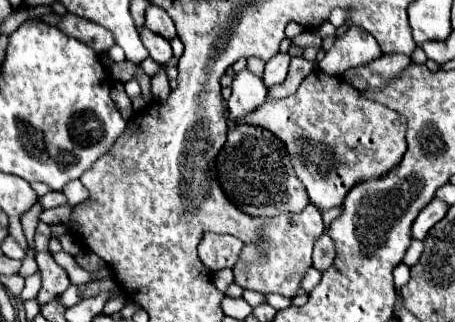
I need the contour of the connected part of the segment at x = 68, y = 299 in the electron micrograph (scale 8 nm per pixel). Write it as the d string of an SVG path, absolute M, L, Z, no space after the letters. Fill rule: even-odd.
M70 286L62 296L60 296L60 302L64 302L64 306L74 306L74 304L78 304L82 300L82 294L80 294L80 290L78 290L78 286Z

